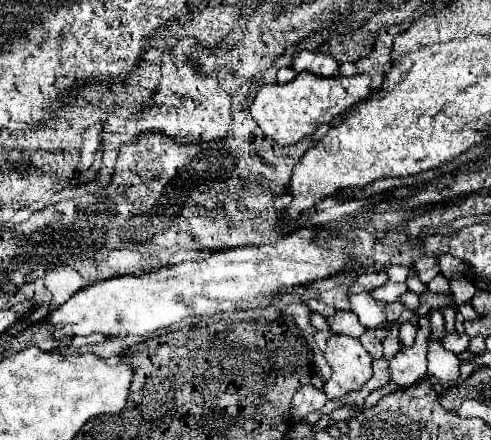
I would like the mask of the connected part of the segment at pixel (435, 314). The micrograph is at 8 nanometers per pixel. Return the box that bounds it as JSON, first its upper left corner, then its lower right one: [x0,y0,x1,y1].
[429,311,445,335]

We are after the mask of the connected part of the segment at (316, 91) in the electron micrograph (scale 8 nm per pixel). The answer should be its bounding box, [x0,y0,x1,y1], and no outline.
[251,73,371,147]

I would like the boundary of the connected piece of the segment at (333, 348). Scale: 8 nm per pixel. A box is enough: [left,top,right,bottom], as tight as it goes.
[323,335,373,399]

